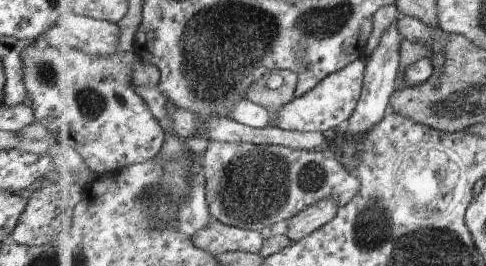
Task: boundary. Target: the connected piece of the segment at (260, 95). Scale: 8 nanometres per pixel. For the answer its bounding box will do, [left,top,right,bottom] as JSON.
[247,68,299,118]

